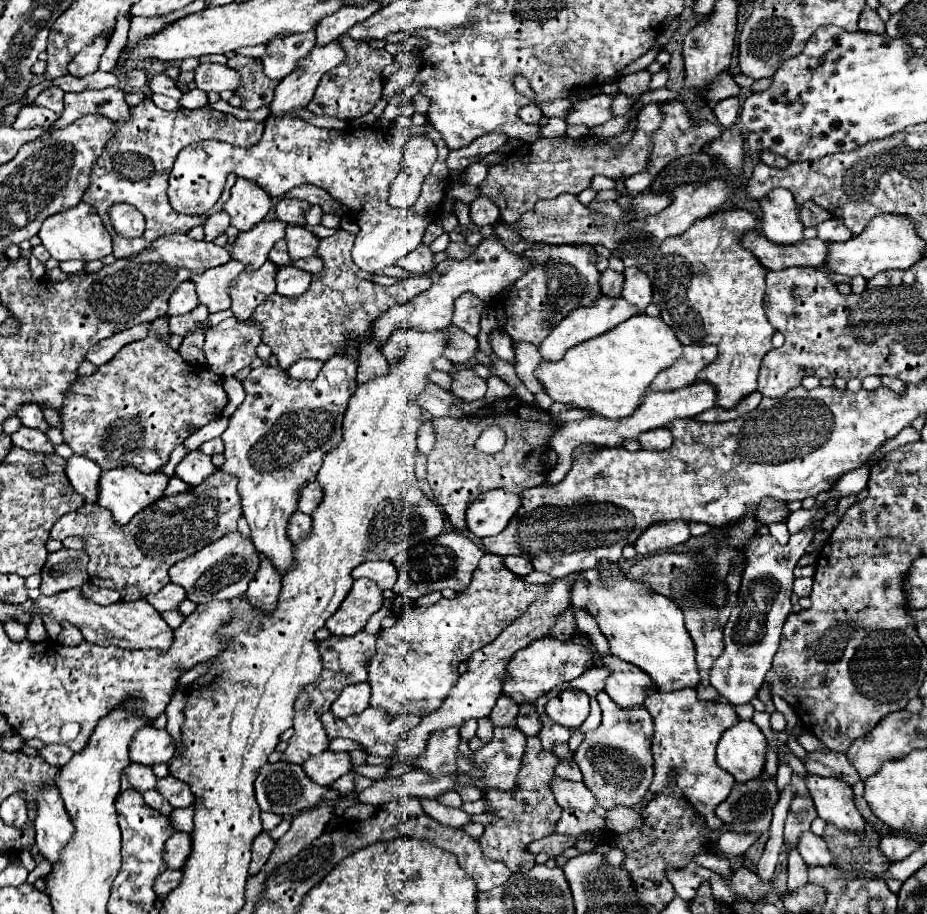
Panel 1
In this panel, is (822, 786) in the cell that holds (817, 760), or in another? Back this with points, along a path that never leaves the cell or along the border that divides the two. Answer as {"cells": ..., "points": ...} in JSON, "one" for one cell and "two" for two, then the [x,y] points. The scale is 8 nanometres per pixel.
{"cells":"two","points":[[809,774],[821,775],[822,777],[833,777],[834,779],[839,779],[840,781],[844,781],[845,784],[852,786]]}

